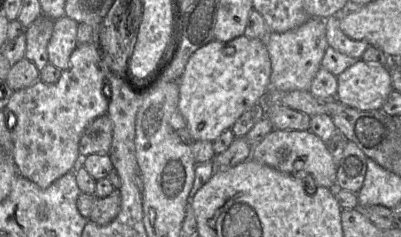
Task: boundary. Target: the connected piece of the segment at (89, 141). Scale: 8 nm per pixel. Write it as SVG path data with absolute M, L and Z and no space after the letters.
M108 114L92 120L85 128L80 142L79 154L109 154L113 137L113 123Z

